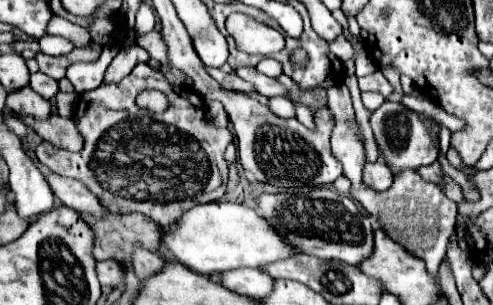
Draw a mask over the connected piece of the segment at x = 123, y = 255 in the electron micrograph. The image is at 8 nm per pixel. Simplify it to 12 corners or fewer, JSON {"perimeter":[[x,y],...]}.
{"perimeter":[[142,213],[82,215],[94,257],[130,263],[136,245],[158,251],[164,231]]}

